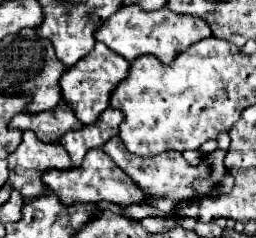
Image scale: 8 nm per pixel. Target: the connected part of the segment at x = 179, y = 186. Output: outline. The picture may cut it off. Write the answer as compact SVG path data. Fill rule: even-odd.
M118 136L110 138L102 146L102 150L144 190L144 194L148 194L144 204L154 206L154 208L162 210L164 214L174 212L174 208L180 206L182 202L192 202L192 200L206 198L206 194L212 192L218 186L218 182L224 178L224 174L228 172L226 166L224 166L224 154L228 154L228 152L220 150L220 148L206 154L198 166L188 164L184 160L184 156L176 150L168 150L168 152L162 152L162 154L152 156L152 158L140 158L140 156L128 154L128 150L124 150L124 144L120 142Z

